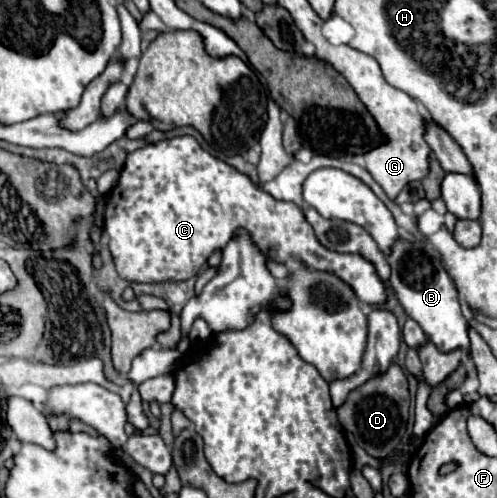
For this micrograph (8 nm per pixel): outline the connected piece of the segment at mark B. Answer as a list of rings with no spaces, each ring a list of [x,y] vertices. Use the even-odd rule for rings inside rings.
[[[400,239],[394,245],[392,255],[388,257],[392,275],[390,285],[396,291],[396,297],[410,319],[414,319],[428,341],[432,341],[442,353],[464,349],[470,351],[470,339],[468,339],[468,319],[462,315],[458,291],[454,289],[454,281],[450,281],[450,275],[446,273],[438,253],[430,249],[424,243],[412,243],[406,239]]]

